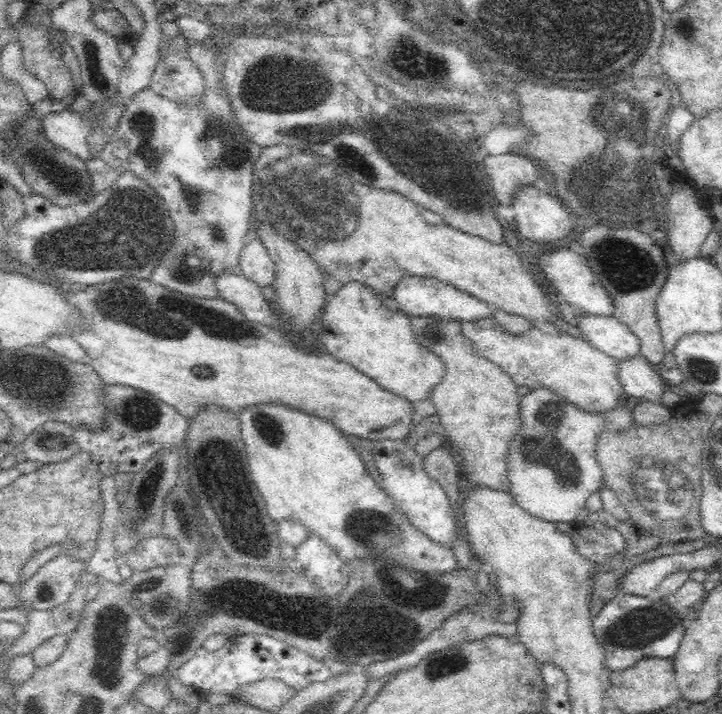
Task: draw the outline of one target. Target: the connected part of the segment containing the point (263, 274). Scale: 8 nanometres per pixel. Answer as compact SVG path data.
M250 236L248 244L244 244L240 254L240 270L246 278L256 282L258 286L270 286L276 276L274 260L270 258L266 246L256 236Z

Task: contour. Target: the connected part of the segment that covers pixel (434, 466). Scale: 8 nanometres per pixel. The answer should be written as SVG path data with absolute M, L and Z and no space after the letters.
M444 448L432 450L428 456L422 458L422 468L424 468L426 474L430 474L432 478L436 478L442 484L448 498L452 498L450 502L454 506L460 506L460 502L456 502L456 498L458 498L456 468L454 468L454 460L452 460L450 452L446 452Z

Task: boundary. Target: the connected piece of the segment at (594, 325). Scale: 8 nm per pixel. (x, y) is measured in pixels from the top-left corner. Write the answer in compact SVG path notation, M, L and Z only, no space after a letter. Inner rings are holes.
M582 314L580 324L576 328L580 338L594 344L598 350L614 356L616 360L638 358L640 352L640 338L630 332L620 320L614 316L592 316Z

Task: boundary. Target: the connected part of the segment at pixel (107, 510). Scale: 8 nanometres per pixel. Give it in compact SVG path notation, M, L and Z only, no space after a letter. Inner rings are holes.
M114 474L104 476L100 480L100 492L104 498L104 512L102 512L102 522L100 522L100 534L96 540L96 552L94 556L84 562L82 566L82 574L94 574L102 580L110 580L110 582L124 582L120 572L118 572L118 564L116 564L116 548L114 548L114 530L118 524L118 516L120 516L120 504L116 500L116 478Z

